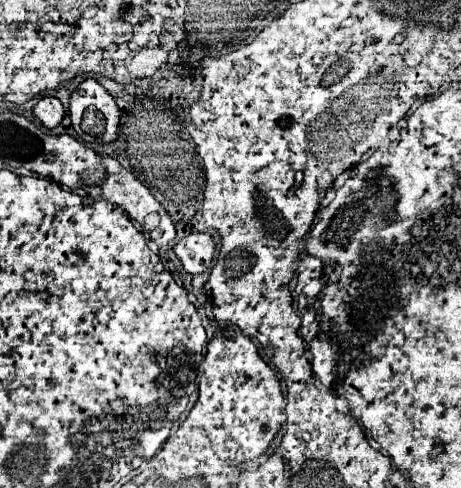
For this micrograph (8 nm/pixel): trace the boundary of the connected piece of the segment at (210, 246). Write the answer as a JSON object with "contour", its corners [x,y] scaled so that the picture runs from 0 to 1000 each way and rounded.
{"contour":[[[410,480],[375,508],[384,529],[393,533],[401,557],[410,561],[436,561],[445,557],[466,525],[466,496],[458,480]]]}

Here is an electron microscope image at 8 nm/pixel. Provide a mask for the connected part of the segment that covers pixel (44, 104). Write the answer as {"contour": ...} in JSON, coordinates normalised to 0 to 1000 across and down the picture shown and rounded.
{"contour":[[[98,197],[98,201],[89,201],[85,213],[76,217],[72,234],[89,246],[89,254],[93,254],[98,262],[111,266],[111,262],[124,262],[124,258],[137,250],[141,221],[137,221],[137,213],[132,213],[124,201]]]}

